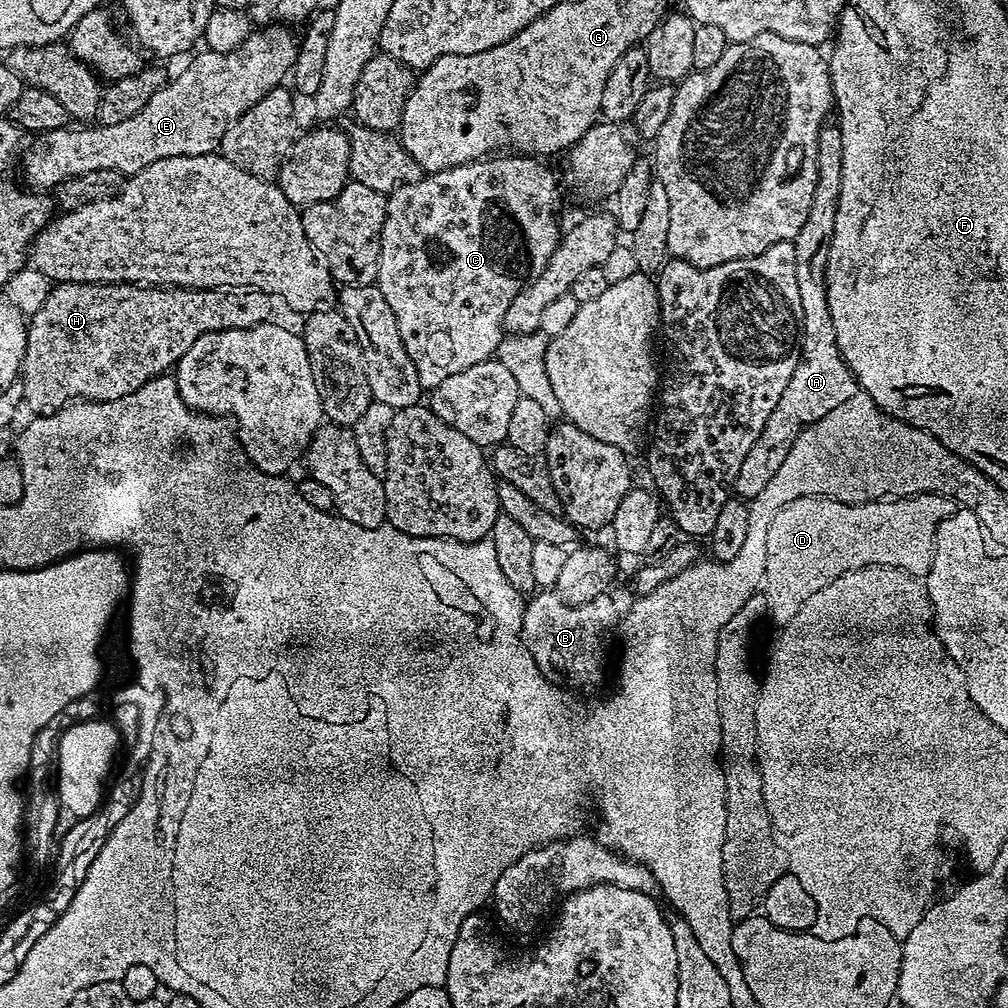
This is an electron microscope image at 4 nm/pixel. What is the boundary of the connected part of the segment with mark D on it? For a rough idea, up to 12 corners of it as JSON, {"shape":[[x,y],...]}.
{"shape":[[803,496],[766,530],[762,594],[783,626],[834,578],[927,577],[956,501]]}

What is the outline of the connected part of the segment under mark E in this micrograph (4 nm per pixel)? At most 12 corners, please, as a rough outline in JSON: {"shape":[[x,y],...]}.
{"shape":[[284,26],[201,50],[134,118],[43,133],[25,172],[52,190],[216,152],[291,73]]}

